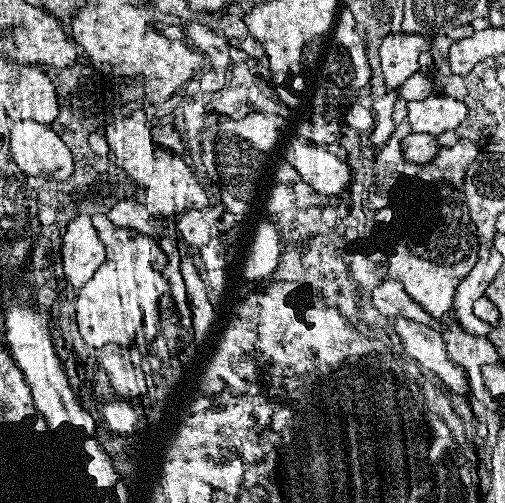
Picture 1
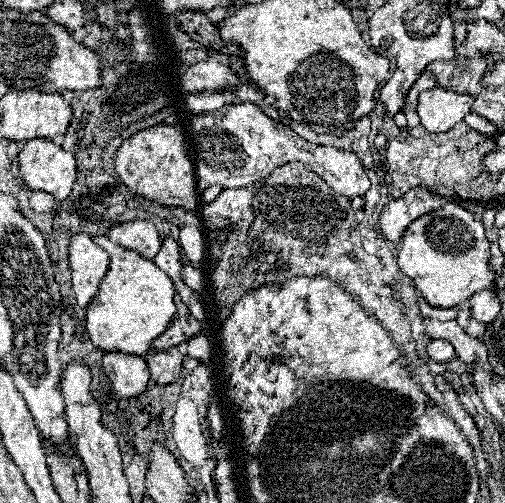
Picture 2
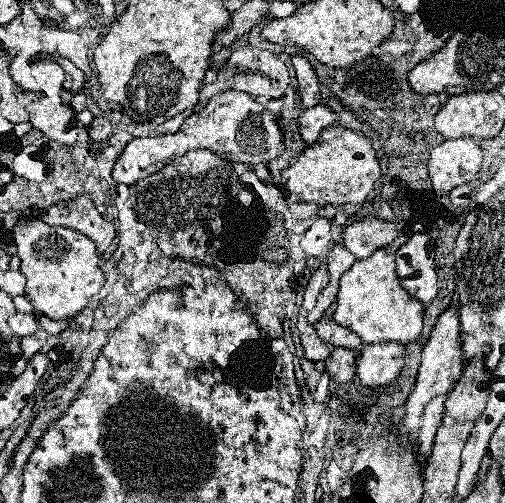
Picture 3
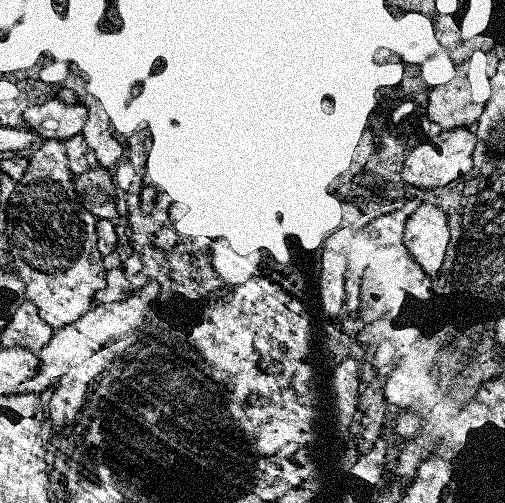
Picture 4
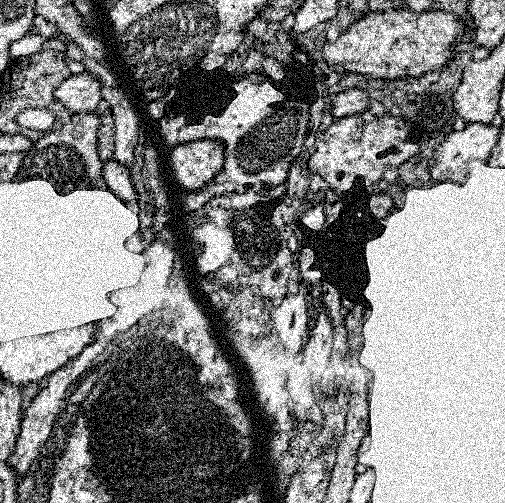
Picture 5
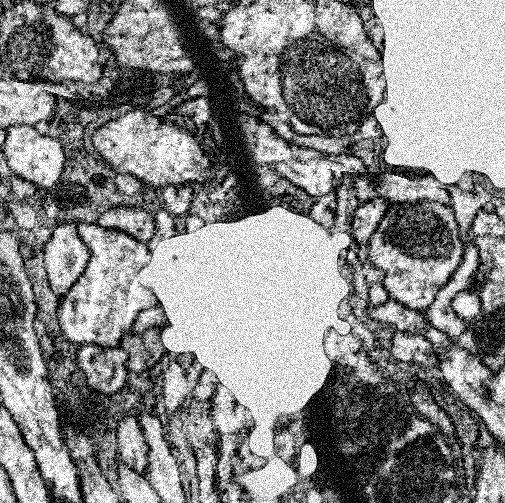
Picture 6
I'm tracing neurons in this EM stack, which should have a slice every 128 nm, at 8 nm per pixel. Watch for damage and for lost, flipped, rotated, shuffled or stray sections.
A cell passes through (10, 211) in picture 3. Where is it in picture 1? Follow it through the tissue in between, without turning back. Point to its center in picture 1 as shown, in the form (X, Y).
(419, 148)

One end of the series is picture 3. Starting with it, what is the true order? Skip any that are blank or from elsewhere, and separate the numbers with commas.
3, 2, 6, 1, 4, 5

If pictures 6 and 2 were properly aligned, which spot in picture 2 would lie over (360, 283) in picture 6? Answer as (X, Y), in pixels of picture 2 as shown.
(387, 279)

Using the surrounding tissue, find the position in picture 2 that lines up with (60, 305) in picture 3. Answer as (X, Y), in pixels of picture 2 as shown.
(444, 294)

